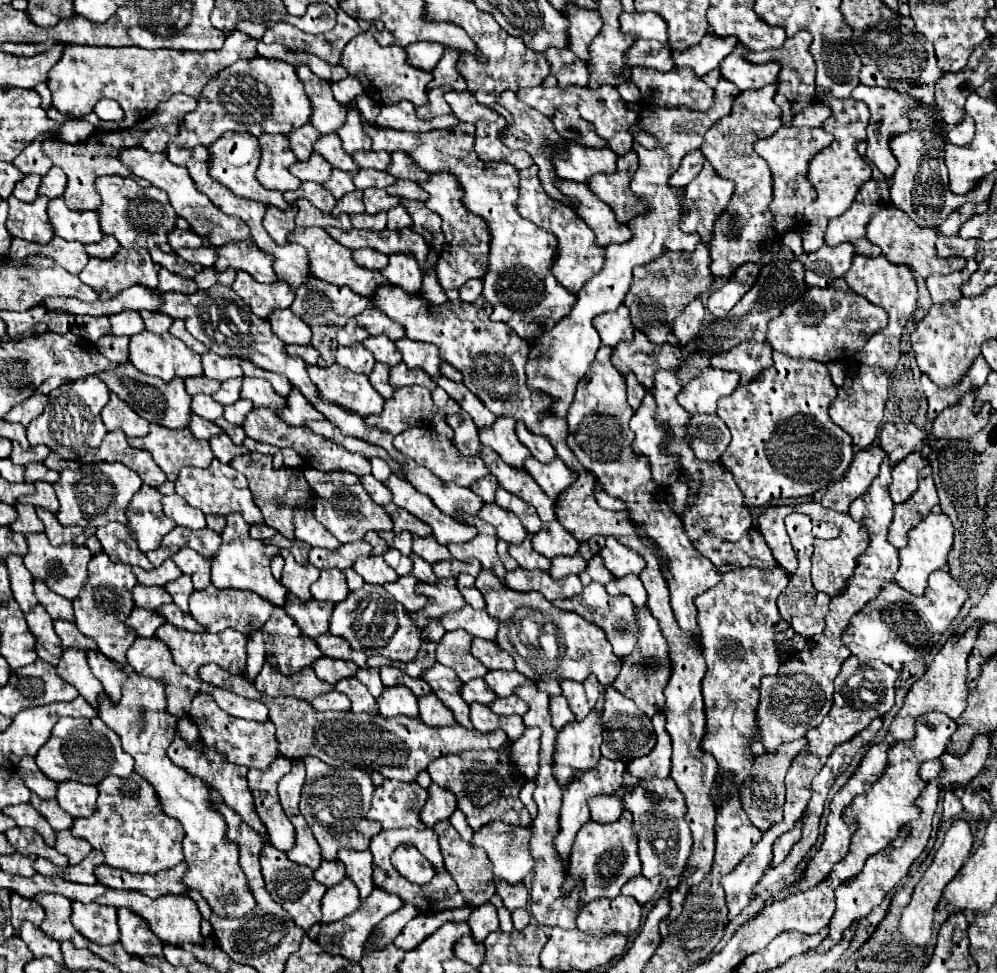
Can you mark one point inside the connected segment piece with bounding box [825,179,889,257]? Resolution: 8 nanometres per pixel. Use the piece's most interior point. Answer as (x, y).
(849, 228)

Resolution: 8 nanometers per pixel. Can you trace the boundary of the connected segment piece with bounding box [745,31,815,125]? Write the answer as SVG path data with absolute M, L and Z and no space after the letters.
M799 31L795 37L789 37L785 45L777 50L764 50L761 52L747 51L745 59L754 64L778 61L781 64L779 72L779 89L777 89L777 105L783 111L783 123L789 125L791 119L803 111L807 105L811 105L811 99L793 99L793 97L815 97L815 61L809 53L811 35L807 31Z

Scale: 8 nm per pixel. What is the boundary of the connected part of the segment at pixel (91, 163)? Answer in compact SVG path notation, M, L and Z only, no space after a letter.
M97 129L97 131L93 131L91 139L87 139L87 143L71 145L71 143L49 139L49 141L43 143L43 153L57 167L61 167L63 173L67 175L67 179L69 179L67 189L63 193L63 199L65 199L67 207L73 209L73 211L95 211L99 207L99 203L101 203L101 197L95 191L95 173L135 177L127 165L119 163L119 151L129 149L129 147L137 147L137 145L141 145L141 135L133 133L131 129L115 129L115 131Z

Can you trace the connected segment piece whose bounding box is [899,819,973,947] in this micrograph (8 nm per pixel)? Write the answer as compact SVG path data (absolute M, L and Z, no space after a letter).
M963 819L955 821L945 837L943 837L943 843L941 847L935 851L935 857L933 857L933 863L929 865L929 869L925 871L925 875L921 877L921 881L917 883L915 891L913 891L913 897L911 897L911 903L905 907L903 911L903 917L901 917L901 933L907 937L907 941L911 945L919 945L919 947L925 947L929 945L931 941L931 935L933 935L933 917L935 917L935 907L943 895L943 889L945 885L959 873L959 869L963 867L965 859L969 857L969 851L971 851L971 845L973 845L973 833L971 833L971 825Z

